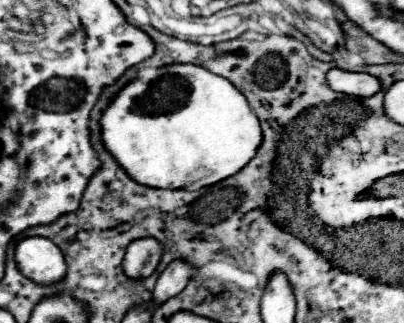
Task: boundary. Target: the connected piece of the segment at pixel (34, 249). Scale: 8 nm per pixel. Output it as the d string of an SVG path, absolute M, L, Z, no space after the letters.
M26 237L16 247L16 263L24 277L38 285L58 283L66 277L62 251L46 237Z

